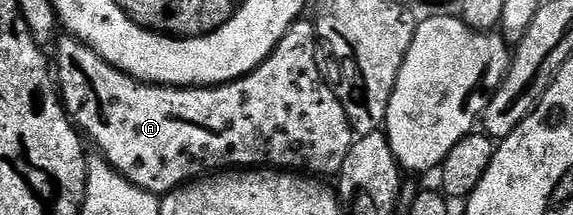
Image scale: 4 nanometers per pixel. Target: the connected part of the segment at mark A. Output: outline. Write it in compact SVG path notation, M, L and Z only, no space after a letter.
M311 20L294 22L285 32L285 36L277 44L277 48L260 64L253 72L249 72L243 78L232 82L226 82L220 86L153 86L145 82L138 82L136 78L128 76L124 70L113 68L101 56L97 56L91 48L79 39L63 36L58 39L59 47L53 54L53 66L57 71L58 91L62 95L64 108L71 121L88 139L95 141L95 146L101 157L117 171L121 177L127 178L137 188L147 190L150 194L162 196L179 189L180 186L198 180L212 172L231 172L236 168L282 168L288 172L306 172L311 176L327 176L323 174L338 175L341 164L345 164L345 156L349 152L353 141L351 121L345 116L345 108L337 100L337 96L323 80L323 74L319 71L319 56L315 40L315 24Z

